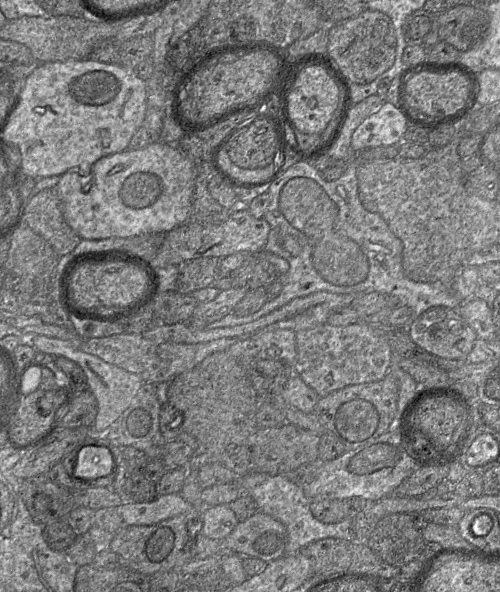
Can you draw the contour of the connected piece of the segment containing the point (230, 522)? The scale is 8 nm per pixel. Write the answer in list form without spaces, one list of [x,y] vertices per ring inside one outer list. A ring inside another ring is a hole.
[[[229,505],[203,507],[200,515],[200,534],[222,541],[233,532],[238,523]]]

